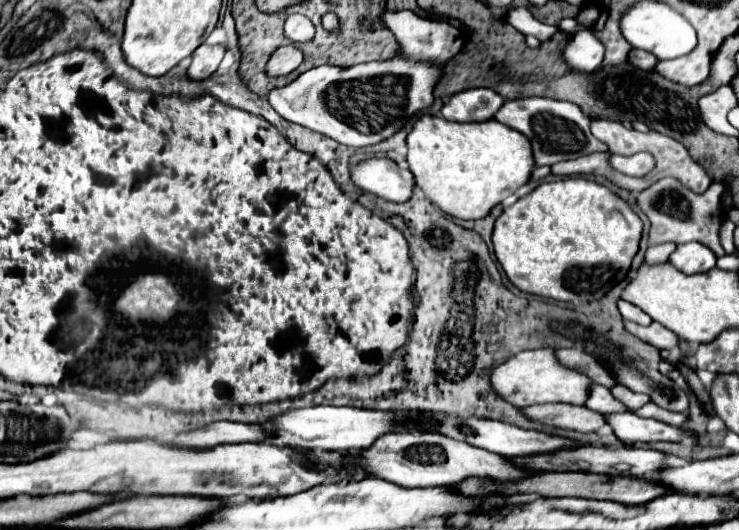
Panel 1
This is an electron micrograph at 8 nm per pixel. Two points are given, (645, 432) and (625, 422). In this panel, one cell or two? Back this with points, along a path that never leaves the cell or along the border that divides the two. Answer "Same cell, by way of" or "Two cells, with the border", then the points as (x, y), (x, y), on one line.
Same cell, by way of (635, 429)

